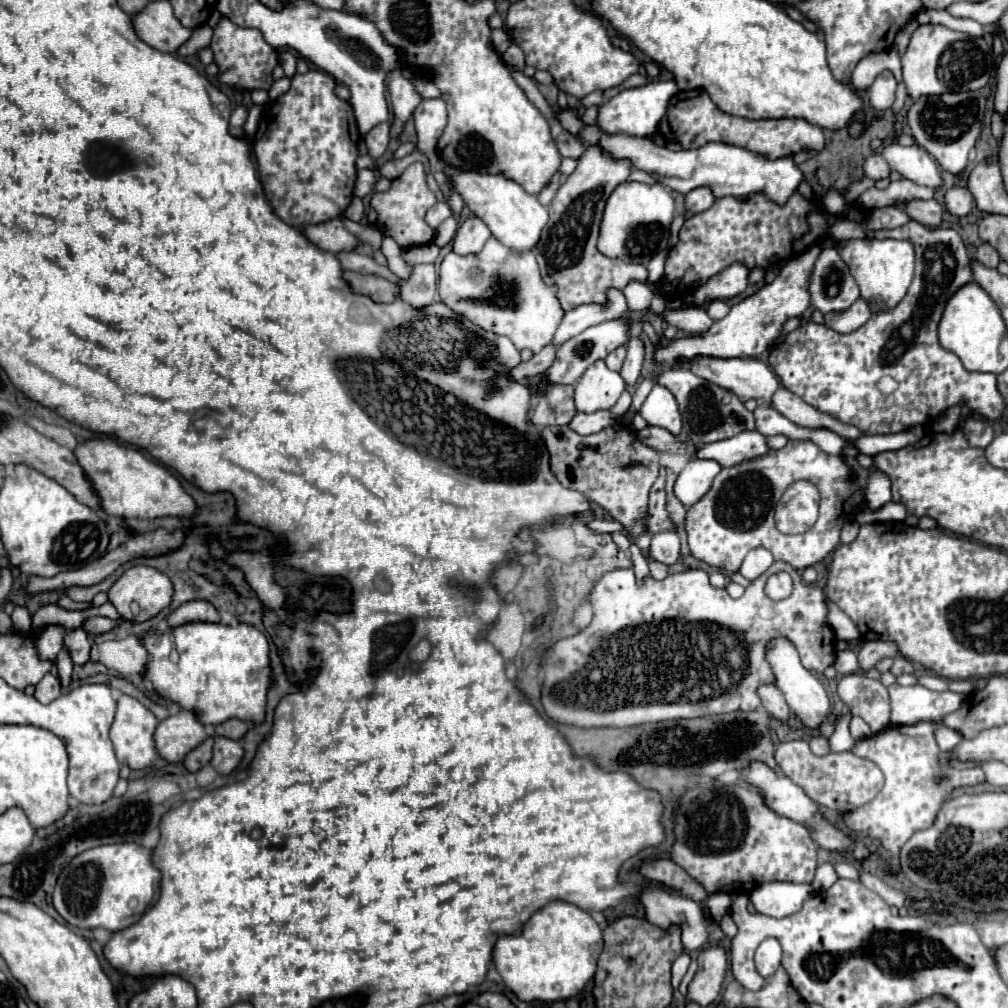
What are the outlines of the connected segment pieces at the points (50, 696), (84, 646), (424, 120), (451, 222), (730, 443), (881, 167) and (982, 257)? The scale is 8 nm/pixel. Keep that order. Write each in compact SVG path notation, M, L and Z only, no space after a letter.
M45 674L41 678L41 682L35 686L35 698L39 702L43 702L43 704L49 704L51 700L59 698L61 692L63 692L61 682L59 682L59 678L55 674Z
M81 628L67 632L67 636L65 636L65 648L71 652L73 664L87 664L89 662L91 642L89 642L89 636Z
M431 98L431 100L421 100L421 104L413 112L413 122L417 130L417 150L429 158L431 174L439 182L445 198L449 198L451 186L447 184L447 174L443 172L441 160L435 154L435 144L437 138L441 136L445 124L447 124L447 108L441 98Z
M449 216L439 228L437 228L437 236L435 236L435 244L437 246L445 246L447 242L451 242L451 238L455 236L459 226L459 220L455 220L455 216Z
M745 430L731 440L719 440L715 444L705 444L695 456L707 460L719 460L721 466L735 466L769 452L767 436L759 430Z
M875 152L875 154L871 154L871 156L865 158L863 172L871 180L881 180L881 178L889 176L889 164L885 162L885 158L879 152Z
M981 244L981 246L975 250L975 258L977 258L981 264L989 266L989 268L997 268L997 264L999 264L999 254L997 254L997 250L995 250L991 244Z

